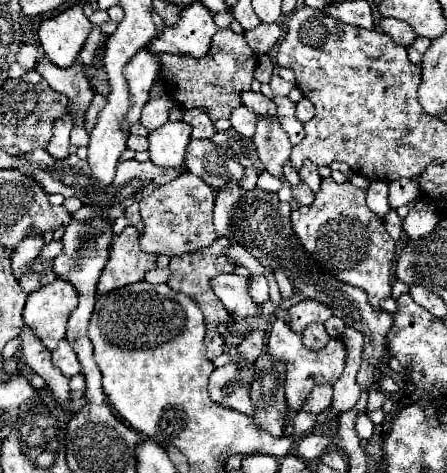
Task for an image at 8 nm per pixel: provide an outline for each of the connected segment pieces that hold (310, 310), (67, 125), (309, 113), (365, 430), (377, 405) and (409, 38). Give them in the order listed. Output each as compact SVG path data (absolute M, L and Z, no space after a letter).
M302 300L290 308L290 328L296 334L302 334L304 328L312 322L326 322L332 316L332 310L318 300Z
M66 114L60 120L54 122L54 130L52 130L52 140L48 144L48 152L52 158L56 160L64 160L68 156L68 148L70 148L70 130L72 130L72 116Z
M302 98L298 104L296 104L296 116L300 122L306 122L308 118L314 116L314 108L312 108L312 102L308 98Z
M366 414L358 418L358 422L356 422L356 432L358 432L358 436L364 438L364 440L368 440L368 438L372 436L372 422L370 422L370 418L368 418Z
M376 386L370 388L370 398L368 398L368 410L380 410L386 400L386 394L380 392Z
M382 18L380 28L384 30L384 34L388 34L400 46L410 46L416 40L414 30L406 22L396 20L396 18Z

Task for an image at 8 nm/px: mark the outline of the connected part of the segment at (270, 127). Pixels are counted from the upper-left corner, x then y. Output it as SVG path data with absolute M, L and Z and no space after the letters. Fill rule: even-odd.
M258 118L254 144L256 144L256 152L262 164L266 166L266 170L272 176L284 180L282 166L290 158L292 144L286 132L280 128L280 122L276 118Z

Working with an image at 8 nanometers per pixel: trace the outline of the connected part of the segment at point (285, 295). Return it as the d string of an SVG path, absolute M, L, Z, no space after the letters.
M278 268L278 270L274 271L274 276L278 282L279 289L282 295L283 300L287 300L291 298L293 295L294 287L290 280L288 280L288 276L282 268Z

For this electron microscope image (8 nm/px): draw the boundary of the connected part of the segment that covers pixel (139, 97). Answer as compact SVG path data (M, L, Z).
M148 48L140 50L126 66L124 66L124 78L128 82L130 88L130 110L126 112L120 128L124 128L124 132L130 130L130 126L134 126L140 120L140 112L142 106L148 102L150 98L150 88L154 84L158 72L158 58L148 52Z

